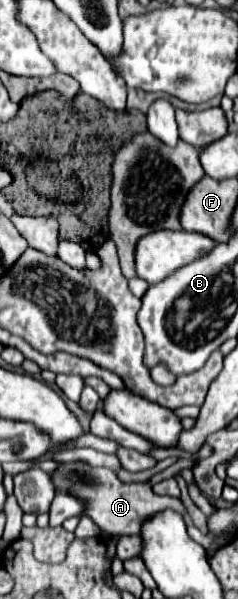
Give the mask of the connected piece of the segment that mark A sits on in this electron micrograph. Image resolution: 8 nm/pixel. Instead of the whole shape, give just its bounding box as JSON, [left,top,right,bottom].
[50,461,186,535]

